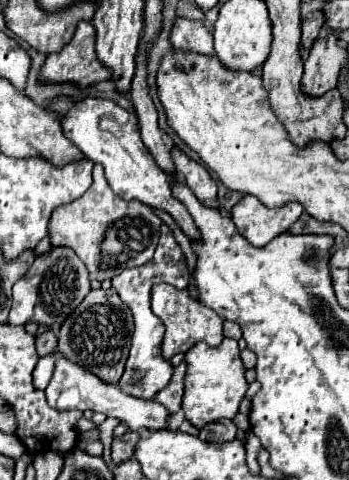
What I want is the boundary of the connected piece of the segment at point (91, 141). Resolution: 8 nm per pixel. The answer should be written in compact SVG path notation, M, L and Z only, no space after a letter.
M55 98L49 110L61 114L65 136L85 154L85 158L105 168L105 178L115 194L119 194L123 200L139 200L151 208L167 212L191 242L199 240L199 230L193 218L189 216L185 206L173 196L167 174L155 164L151 152L145 148L135 114L103 98L85 98L77 104L69 98Z

